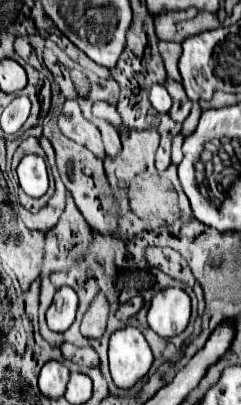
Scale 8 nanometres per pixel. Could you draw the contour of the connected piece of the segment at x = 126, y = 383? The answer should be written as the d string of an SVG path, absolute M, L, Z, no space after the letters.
M135 327L115 331L109 341L109 369L119 389L131 389L153 365L153 353L143 333Z

